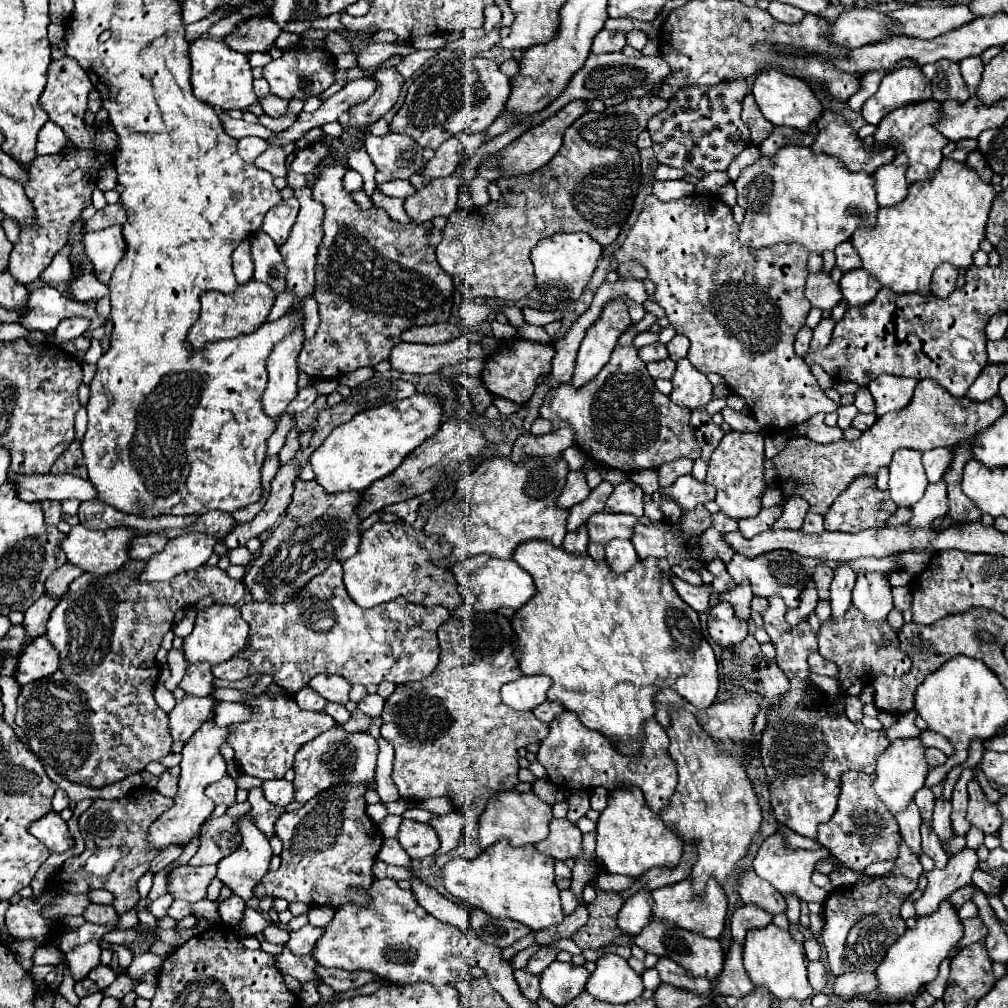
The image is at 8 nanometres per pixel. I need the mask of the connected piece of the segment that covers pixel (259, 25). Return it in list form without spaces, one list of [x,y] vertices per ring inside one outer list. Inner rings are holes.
[[[252,20],[236,24],[234,30],[224,38],[224,42],[238,52],[270,52],[274,40],[280,34],[280,26],[274,20]]]

